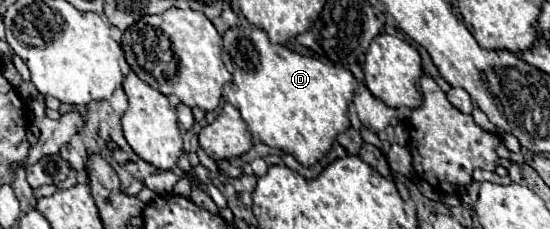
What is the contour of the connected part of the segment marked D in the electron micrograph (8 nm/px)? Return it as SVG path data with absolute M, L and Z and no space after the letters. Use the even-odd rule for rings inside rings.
M257 26L217 28L223 36L223 62L233 74L233 80L223 86L223 100L241 112L253 138L295 154L303 166L313 166L327 154L335 136L349 128L347 104L357 88L353 74L329 60L303 56L283 44L271 44Z

